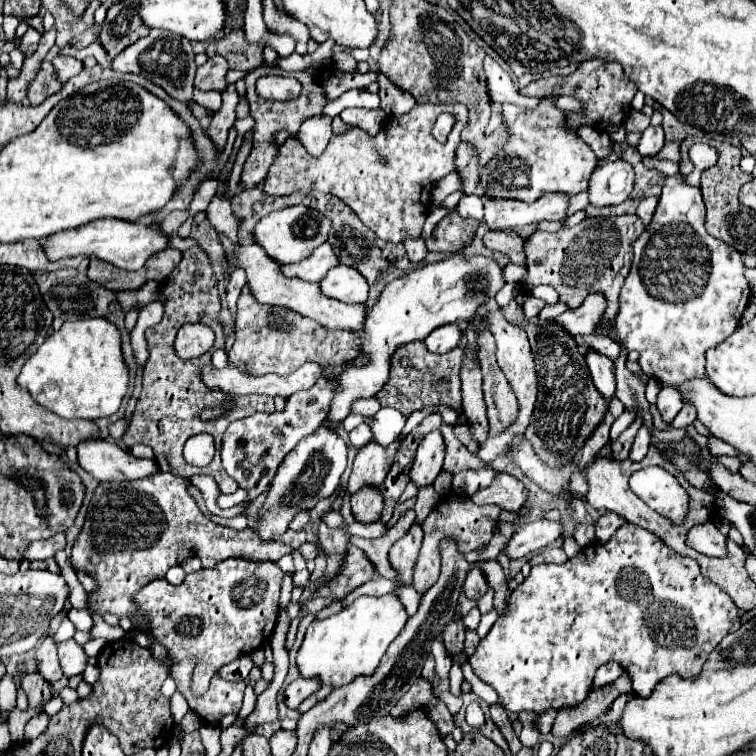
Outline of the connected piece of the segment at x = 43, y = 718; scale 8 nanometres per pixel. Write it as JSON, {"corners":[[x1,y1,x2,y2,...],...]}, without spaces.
{"corners":[[41,714,41,716,35,716,27,722,25,726,25,740,35,740,49,724,49,716,47,714]]}

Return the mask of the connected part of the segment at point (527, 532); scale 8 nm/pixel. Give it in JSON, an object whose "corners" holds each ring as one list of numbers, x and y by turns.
{"corners":[[537,520,537,522,525,524,519,532,515,532,505,550,511,558,521,558,521,556,531,554,535,550,551,546,561,536,563,536,563,524,561,522]]}

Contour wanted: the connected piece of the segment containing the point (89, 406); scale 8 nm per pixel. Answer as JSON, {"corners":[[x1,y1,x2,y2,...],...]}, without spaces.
{"corners":[[107,318,63,322,63,326,53,332,25,362,17,382,29,390,37,404,66,419,99,420,115,414,129,390,129,366,123,360,119,328,113,322,107,322]]}

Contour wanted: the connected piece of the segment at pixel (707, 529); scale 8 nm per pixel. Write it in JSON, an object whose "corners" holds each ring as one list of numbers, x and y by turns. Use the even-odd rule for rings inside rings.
{"corners":[[713,522,693,526,687,534,687,544,707,556,723,558,727,554,727,536]]}

